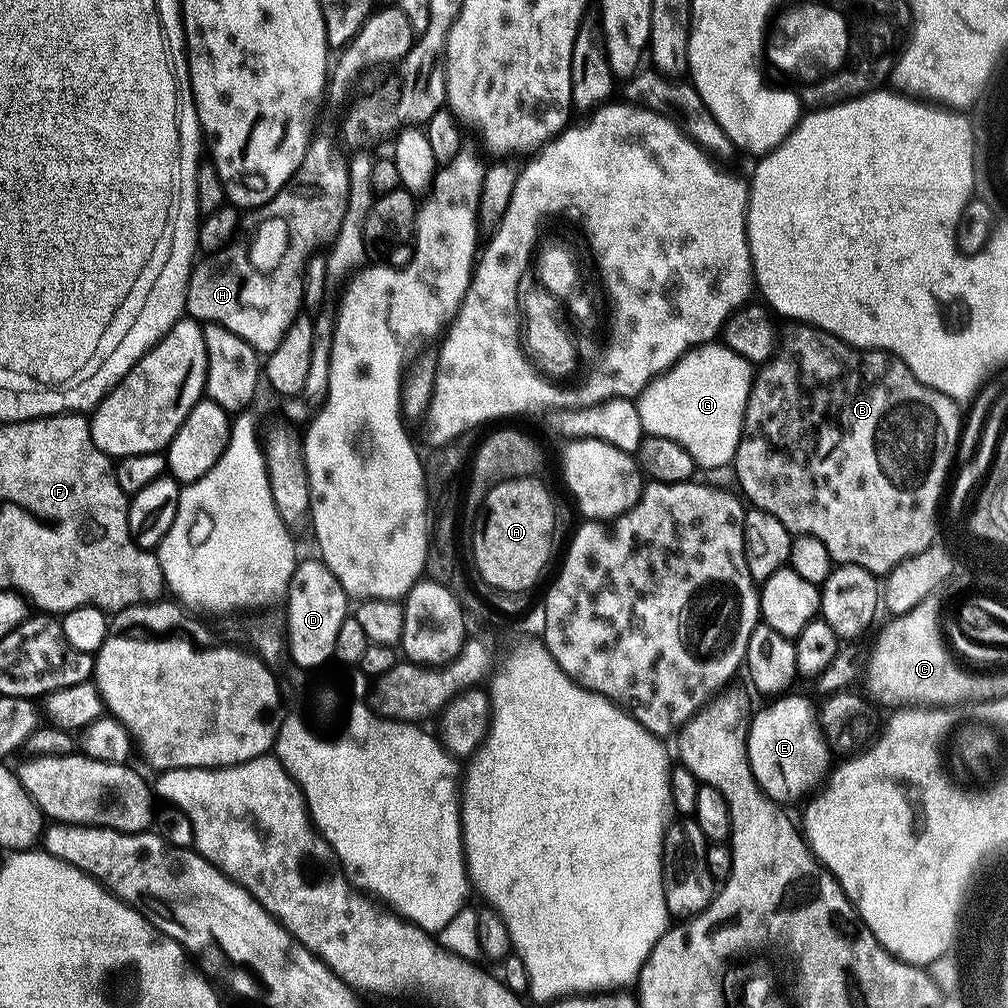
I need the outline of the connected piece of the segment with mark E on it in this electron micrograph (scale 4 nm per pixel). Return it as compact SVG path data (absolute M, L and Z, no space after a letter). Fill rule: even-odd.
M784 694L773 699L769 708L764 708L753 715L748 726L748 761L752 767L754 778L761 790L771 800L781 806L789 806L795 800L800 800L820 779L823 781L829 775L828 752L829 741L824 739L824 731L820 729L817 709L804 696Z

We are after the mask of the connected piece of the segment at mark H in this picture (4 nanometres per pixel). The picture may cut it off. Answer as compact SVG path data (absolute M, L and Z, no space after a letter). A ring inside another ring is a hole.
M317 135L315 139L311 141L308 145L308 149L306 150L306 164L300 164L301 170L304 171L302 177L305 177L308 181L308 184L312 184L312 186L318 186L320 190L322 190L322 206L316 206L314 209L307 209L305 215L298 215L298 217L293 217L292 220L292 231L293 238L292 243L287 245L285 248L285 253L282 254L281 261L278 262L275 269L271 272L260 272L256 268L254 268L248 259L247 255L240 254L240 256L231 256L228 253L228 250L220 250L215 253L216 260L204 260L201 259L199 263L197 263L195 270L192 271L192 277L190 278L190 286L188 287L188 297L186 298L186 306L188 307L187 315L191 317L191 319L197 322L207 322L210 324L223 324L226 330L230 330L231 332L236 332L238 334L238 338L242 338L248 343L248 345L257 352L257 354L267 354L269 352L274 351L274 349L278 346L278 342L282 342L282 338L284 337L284 332L286 330L290 330L290 326L294 321L296 321L296 317L301 315L302 309L304 307L304 282L305 282L305 264L308 263L308 260L314 255L317 250L320 250L325 244L325 246L331 245L333 241L335 241L337 234L340 233L340 227L342 226L342 218L344 217L344 211L346 210L346 206L348 205L348 169L349 165L345 163L343 159L336 163L336 172L330 168L330 157L328 157L328 150L330 150L330 146L333 144L333 141L329 139L329 137L324 137Z

